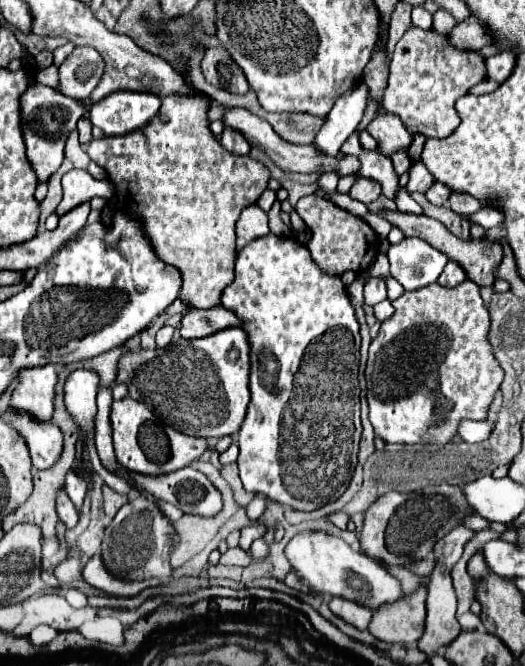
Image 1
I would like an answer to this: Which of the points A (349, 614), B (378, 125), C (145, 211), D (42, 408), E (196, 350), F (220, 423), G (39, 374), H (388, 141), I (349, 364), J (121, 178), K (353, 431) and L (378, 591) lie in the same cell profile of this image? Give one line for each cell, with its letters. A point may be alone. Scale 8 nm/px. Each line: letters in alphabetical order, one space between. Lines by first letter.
A
B H
C J
D G
E F
I K
L

